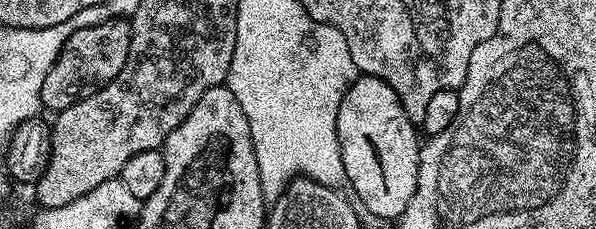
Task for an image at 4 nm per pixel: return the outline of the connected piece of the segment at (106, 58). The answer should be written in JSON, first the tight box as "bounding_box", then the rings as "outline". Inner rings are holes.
{"bounding_box":[39,18,131,113],"outline":[[[126,18],[110,19],[101,25],[89,25],[85,29],[77,29],[65,41],[57,61],[53,61],[53,69],[45,73],[45,85],[41,85],[39,102],[51,113],[69,109],[79,99],[92,95],[100,87],[113,81],[117,73],[125,65],[129,57],[131,44],[131,25]]]}

